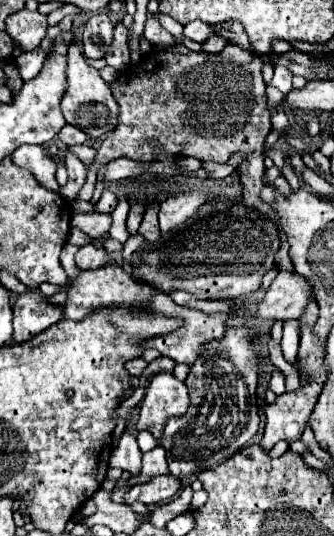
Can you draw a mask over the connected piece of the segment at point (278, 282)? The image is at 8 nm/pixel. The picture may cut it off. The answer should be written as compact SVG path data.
M281 270L273 280L269 292L255 316L271 320L293 320L305 312L305 304L313 298L313 284L301 278L297 272Z

